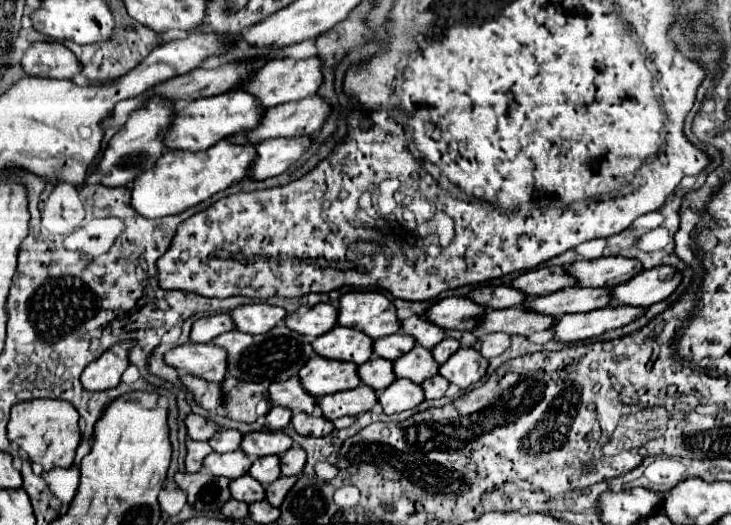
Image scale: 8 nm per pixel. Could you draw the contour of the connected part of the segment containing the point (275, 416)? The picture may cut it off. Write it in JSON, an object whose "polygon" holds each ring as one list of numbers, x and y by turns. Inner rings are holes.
{"polygon":[[272,406,270,412,266,414,264,426,266,426,268,430,284,430,284,428,290,424,290,418,292,418,292,412,290,412,288,408]]}

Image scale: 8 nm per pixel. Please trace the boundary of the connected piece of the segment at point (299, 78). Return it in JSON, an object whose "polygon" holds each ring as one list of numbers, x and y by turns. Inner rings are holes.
{"polygon":[[310,56,304,60,294,60,294,58,272,58,266,62,264,68,260,68,246,84,244,90,252,92,264,108,272,108,284,102,294,102,302,100,308,96,314,96,318,88,322,86,322,60,318,56]]}

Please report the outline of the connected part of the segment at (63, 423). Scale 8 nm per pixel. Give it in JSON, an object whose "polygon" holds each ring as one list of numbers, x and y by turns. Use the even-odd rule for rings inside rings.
{"polygon":[[28,400,12,406,10,422,8,422,8,440,16,442,20,450,24,450,30,462,38,462,44,470,52,470,56,466,68,468,72,466,76,448,80,444,80,428,78,428,78,412,72,404,64,400]]}

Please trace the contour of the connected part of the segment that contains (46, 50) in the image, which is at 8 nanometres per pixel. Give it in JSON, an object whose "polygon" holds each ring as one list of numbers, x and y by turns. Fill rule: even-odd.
{"polygon":[[32,42,24,52,20,66,28,76,44,78,68,78,72,80,80,72,80,62,60,42]]}

